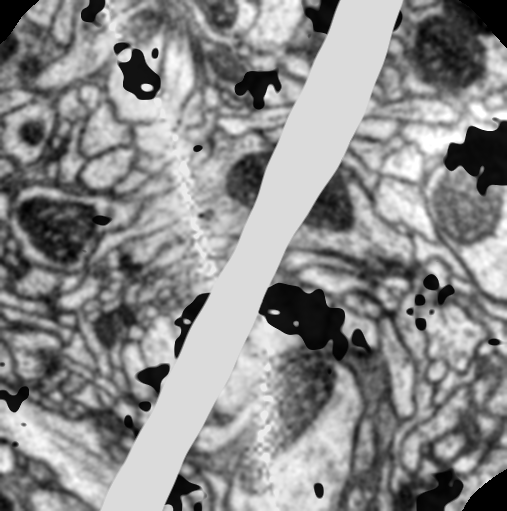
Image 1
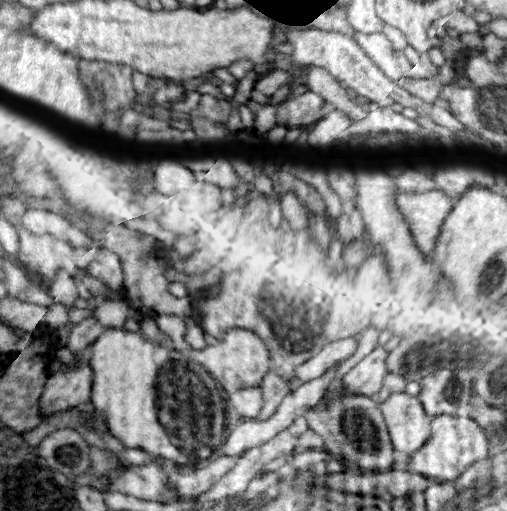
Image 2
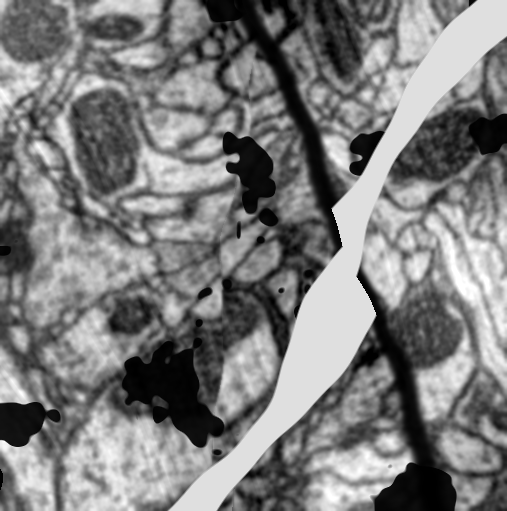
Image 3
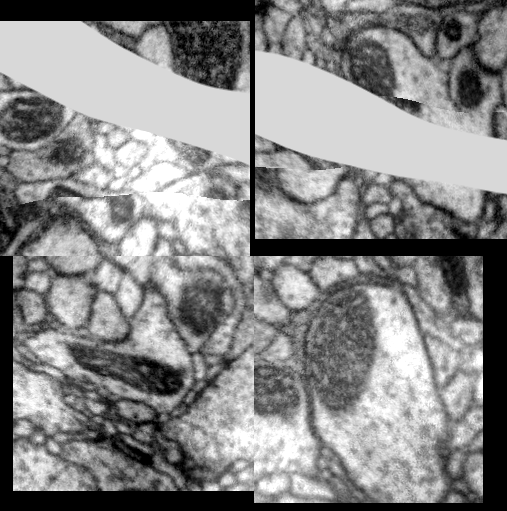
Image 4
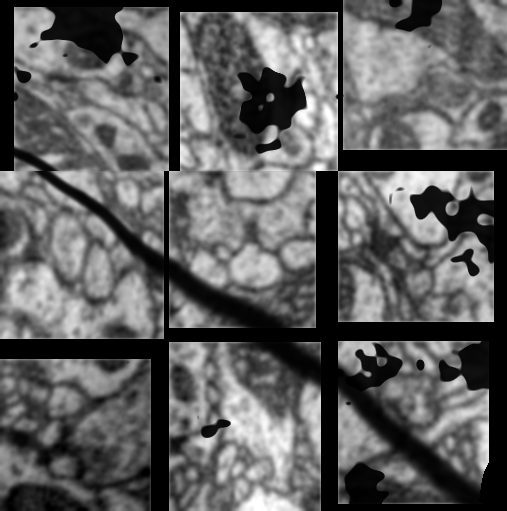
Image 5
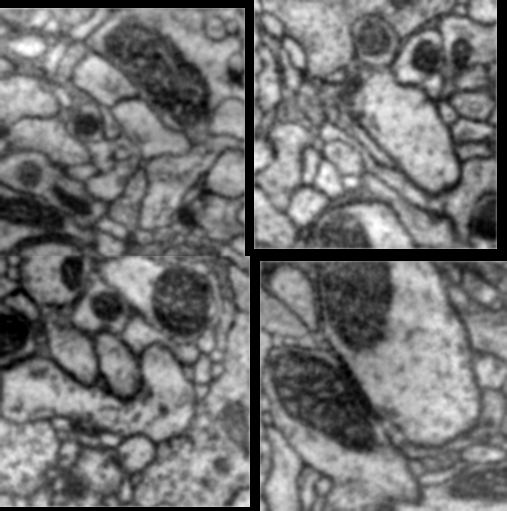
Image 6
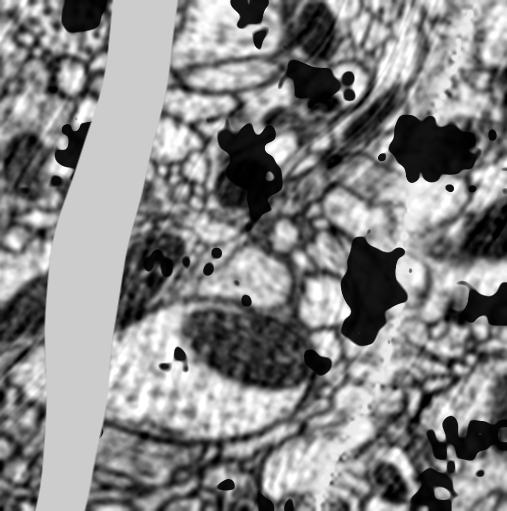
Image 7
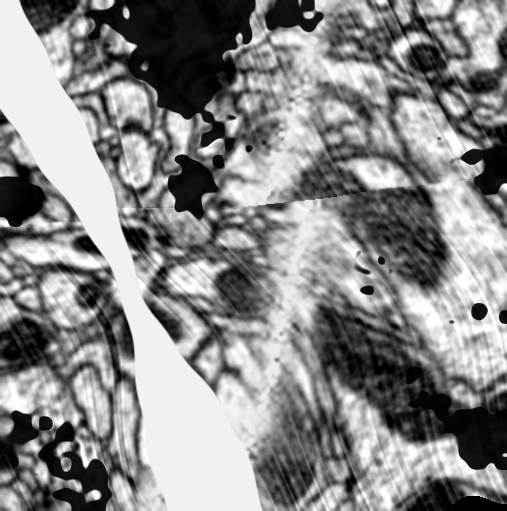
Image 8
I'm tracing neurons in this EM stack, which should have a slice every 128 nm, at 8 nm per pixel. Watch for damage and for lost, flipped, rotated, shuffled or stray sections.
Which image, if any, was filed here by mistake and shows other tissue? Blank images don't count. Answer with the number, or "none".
none

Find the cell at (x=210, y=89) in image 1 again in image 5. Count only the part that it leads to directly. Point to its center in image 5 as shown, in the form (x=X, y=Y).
(x=97, y=92)

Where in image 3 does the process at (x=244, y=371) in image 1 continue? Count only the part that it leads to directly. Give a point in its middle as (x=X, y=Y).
(x=90, y=353)

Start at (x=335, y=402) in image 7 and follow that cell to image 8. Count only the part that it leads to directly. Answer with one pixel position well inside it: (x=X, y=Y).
(x=335, y=111)

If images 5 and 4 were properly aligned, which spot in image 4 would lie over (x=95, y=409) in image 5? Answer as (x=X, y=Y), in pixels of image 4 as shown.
(x=165, y=426)

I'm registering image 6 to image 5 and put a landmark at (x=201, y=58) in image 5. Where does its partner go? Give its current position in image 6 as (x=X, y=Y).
(x=131, y=71)

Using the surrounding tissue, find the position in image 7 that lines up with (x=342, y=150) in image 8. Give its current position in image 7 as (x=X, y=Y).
(x=326, y=388)

